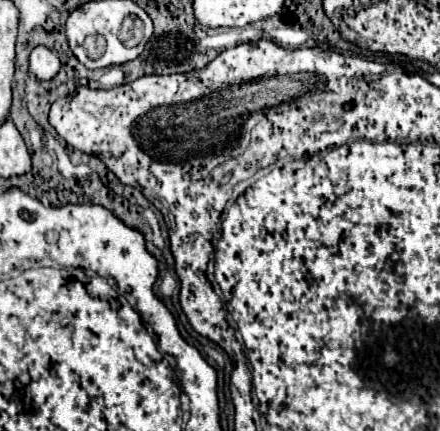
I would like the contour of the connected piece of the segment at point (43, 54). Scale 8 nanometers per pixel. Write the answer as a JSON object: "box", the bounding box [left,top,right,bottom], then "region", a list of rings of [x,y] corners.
{"box":[29,46,61,80],"region":[[[37,46],[29,56],[29,68],[39,80],[51,80],[59,72],[61,64],[53,50],[45,46]]]}

